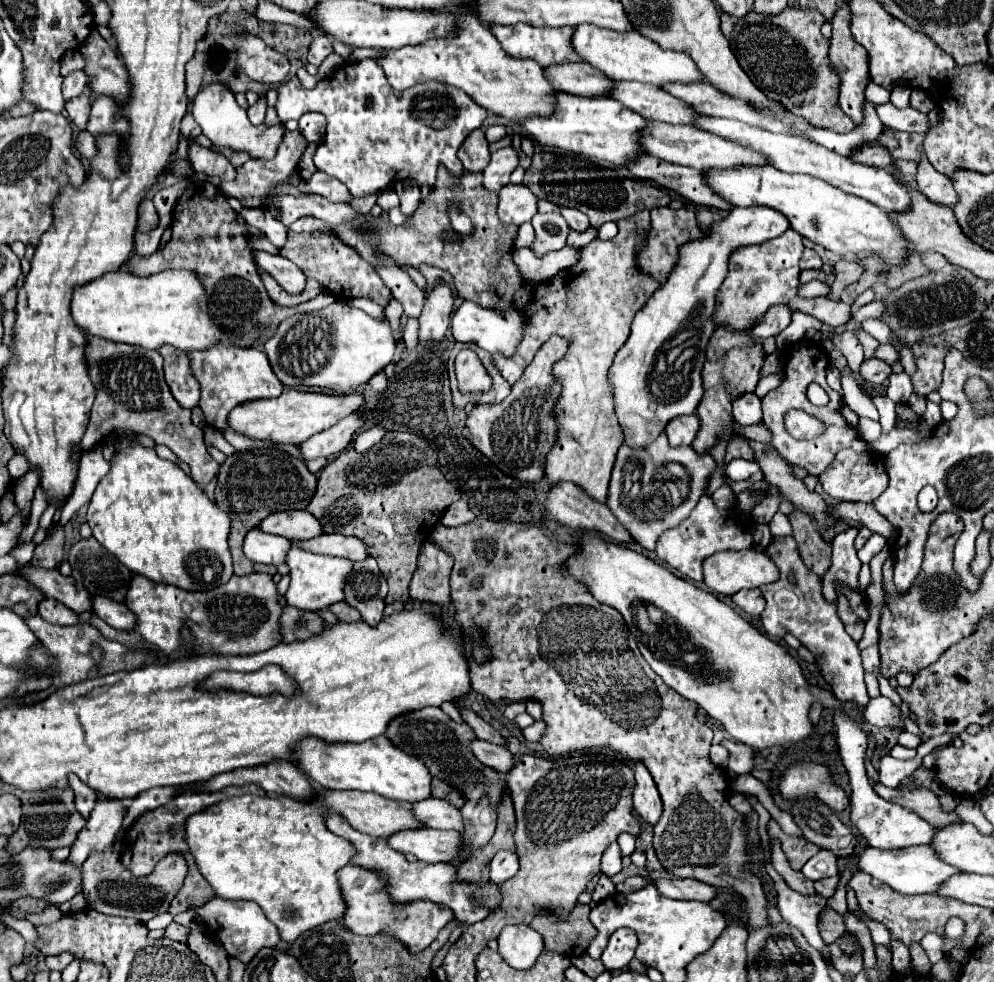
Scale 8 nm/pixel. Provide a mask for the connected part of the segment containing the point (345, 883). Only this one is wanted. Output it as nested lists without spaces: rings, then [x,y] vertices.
[[[349,864],[343,866],[337,872],[337,880],[341,886],[343,900],[347,904],[347,910],[343,914],[343,926],[349,932],[355,932],[359,936],[389,932],[391,936],[405,942],[409,952],[413,952],[413,954],[427,948],[435,940],[439,930],[453,918],[453,912],[449,908],[439,906],[435,902],[427,902],[427,900],[417,900],[417,902],[409,902],[409,904],[395,904],[387,896],[383,880],[379,880],[379,876],[375,876],[373,872],[369,872],[365,868],[359,868],[359,866],[349,866]]]

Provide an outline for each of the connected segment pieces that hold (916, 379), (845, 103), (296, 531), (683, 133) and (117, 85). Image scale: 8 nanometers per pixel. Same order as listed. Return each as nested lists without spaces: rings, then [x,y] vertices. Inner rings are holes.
[[[917,342],[913,344],[913,354],[917,362],[917,372],[911,378],[911,382],[917,394],[927,396],[931,390],[937,390],[941,386],[943,358],[947,354],[947,348],[937,348],[937,346]]]
[[[843,6],[837,10],[833,16],[833,36],[829,40],[829,66],[837,72],[839,76],[839,108],[859,126],[863,122],[863,104],[865,104],[865,86],[869,82],[869,66],[867,66],[867,52],[861,44],[857,44],[849,32],[849,20],[851,12],[849,6]]]
[[[283,510],[283,512],[275,512],[267,518],[263,518],[257,524],[259,530],[269,532],[269,534],[277,534],[283,538],[295,538],[295,540],[303,540],[303,538],[313,538],[317,534],[321,534],[321,524],[319,520],[307,512],[307,510]]]
[[[649,122],[649,126],[641,132],[641,146],[651,156],[657,156],[665,162],[691,166],[691,168],[697,168],[697,170],[723,170],[723,168],[731,168],[731,166],[739,166],[739,164],[745,164],[745,166],[767,164],[767,160],[759,152],[743,148],[743,146],[739,146],[735,142],[729,142],[725,138],[719,138],[711,132],[703,132],[695,126],[681,126],[681,124]]]
[[[97,28],[79,48],[85,56],[85,74],[91,78],[91,88],[95,94],[113,96],[117,102],[127,104],[131,94],[131,78],[125,64],[113,56],[111,46],[99,36]]]

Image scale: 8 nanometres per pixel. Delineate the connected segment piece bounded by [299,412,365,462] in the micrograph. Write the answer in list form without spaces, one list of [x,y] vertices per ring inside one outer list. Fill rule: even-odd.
[[[353,412],[347,418],[343,418],[339,424],[331,426],[329,430],[313,434],[309,440],[299,444],[301,458],[305,462],[309,462],[319,456],[337,456],[339,452],[343,452],[351,444],[353,434],[359,432],[363,422],[365,420],[361,418],[361,412]]]

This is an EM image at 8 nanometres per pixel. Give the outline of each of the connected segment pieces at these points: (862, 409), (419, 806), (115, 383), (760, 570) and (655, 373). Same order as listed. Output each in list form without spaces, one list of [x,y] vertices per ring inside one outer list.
[[[841,372],[841,386],[843,386],[843,402],[859,416],[869,416],[869,418],[879,418],[875,404],[871,402],[871,398],[861,390],[861,386],[847,374]]]
[[[429,798],[411,804],[411,812],[415,812],[419,824],[437,830],[461,830],[463,820],[457,808],[453,808],[447,800]]]
[[[89,336],[85,356],[97,396],[87,432],[75,446],[77,452],[89,452],[91,448],[105,444],[105,440],[111,436],[117,436],[117,432],[145,434],[153,438],[155,444],[165,444],[173,454],[177,454],[179,460],[187,462],[197,484],[207,484],[217,476],[219,464],[211,458],[203,444],[203,430],[191,422],[191,410],[181,408],[169,392],[169,386],[163,378],[163,358],[157,350]]]
[[[753,548],[715,552],[703,560],[703,570],[709,590],[723,596],[731,596],[743,588],[757,588],[779,578],[777,566],[771,564],[763,552]]]
[[[733,208],[727,218],[713,222],[703,238],[679,246],[675,268],[667,282],[661,284],[651,300],[635,314],[631,336],[617,352],[607,376],[613,388],[615,414],[627,446],[649,446],[665,430],[669,420],[697,410],[703,396],[701,370],[705,348],[715,328],[713,314],[717,292],[729,272],[731,252],[747,244],[761,244],[777,238],[787,228],[787,218],[773,208]]]

